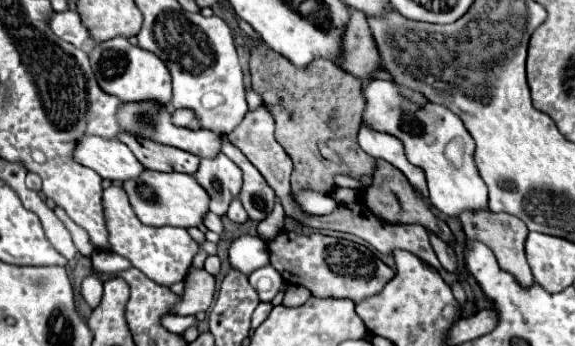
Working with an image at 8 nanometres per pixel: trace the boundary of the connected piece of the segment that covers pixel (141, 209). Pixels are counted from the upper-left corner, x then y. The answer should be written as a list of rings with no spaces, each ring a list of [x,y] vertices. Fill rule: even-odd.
[[[145,170],[135,182],[123,184],[129,202],[139,216],[139,220],[147,226],[179,226],[179,228],[191,228],[201,226],[205,220],[205,214],[209,212],[209,194],[195,182],[193,176],[171,172],[149,172]]]

